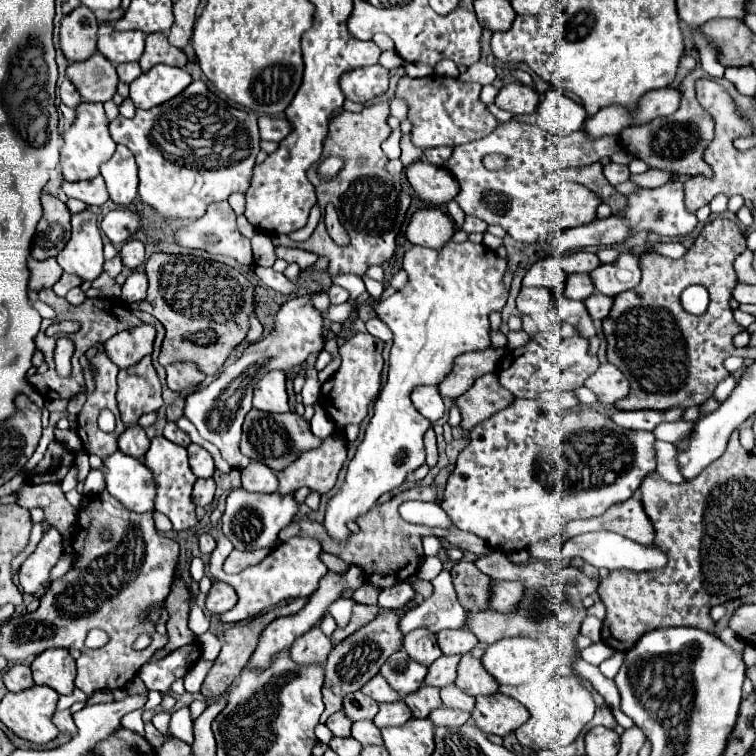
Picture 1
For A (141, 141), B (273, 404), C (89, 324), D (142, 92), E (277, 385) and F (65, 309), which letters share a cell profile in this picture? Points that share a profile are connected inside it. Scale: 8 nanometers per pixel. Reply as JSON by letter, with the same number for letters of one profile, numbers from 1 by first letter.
{"A":1,"B":2,"C":3,"D":4,"E":2,"F":3}

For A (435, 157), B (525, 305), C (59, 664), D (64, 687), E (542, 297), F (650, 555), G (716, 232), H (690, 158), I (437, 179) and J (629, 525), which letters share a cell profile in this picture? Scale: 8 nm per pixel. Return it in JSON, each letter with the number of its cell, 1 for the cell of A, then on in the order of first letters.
{"A":1,"B":2,"C":3,"D":3,"E":2,"F":4,"G":5,"H":6,"I":7,"J":8}

